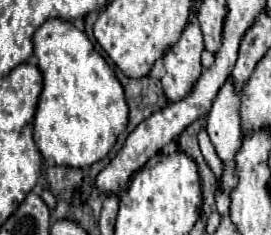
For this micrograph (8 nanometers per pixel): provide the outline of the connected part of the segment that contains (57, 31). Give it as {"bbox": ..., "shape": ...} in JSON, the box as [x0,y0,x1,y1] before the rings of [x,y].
{"bbox":[34,19,128,167],"shape":[[[48,19],[34,33],[34,55],[44,75],[34,141],[46,165],[88,167],[104,159],[128,125],[128,103],[114,69],[96,51],[88,35],[64,19]]]}

